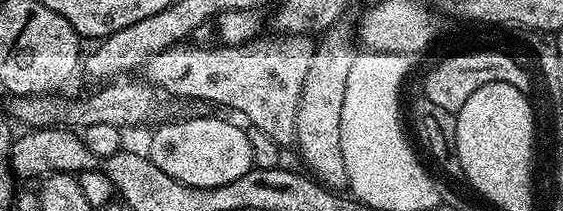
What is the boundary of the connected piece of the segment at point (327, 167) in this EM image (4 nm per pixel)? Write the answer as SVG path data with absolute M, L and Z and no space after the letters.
M341 19L328 28L313 48L310 71L306 71L306 83L302 83L302 95L298 99L295 148L300 149L301 159L308 164L307 172L325 189L333 191L343 190L348 184L339 127L346 81L356 57L352 41L354 45L354 25L348 19Z

